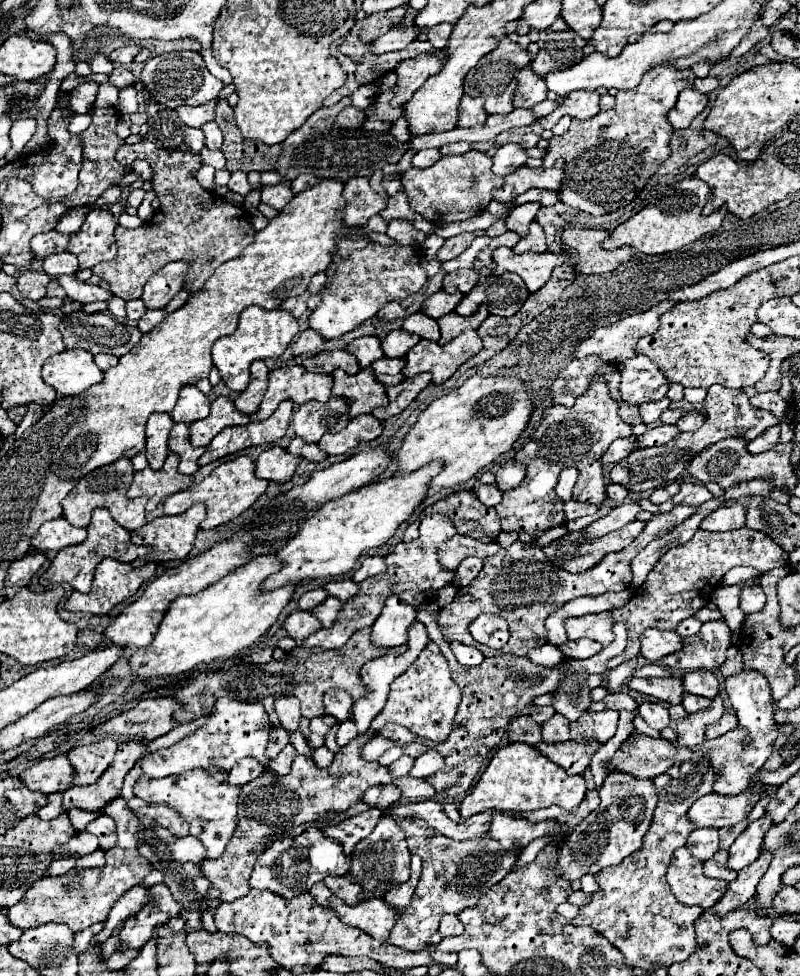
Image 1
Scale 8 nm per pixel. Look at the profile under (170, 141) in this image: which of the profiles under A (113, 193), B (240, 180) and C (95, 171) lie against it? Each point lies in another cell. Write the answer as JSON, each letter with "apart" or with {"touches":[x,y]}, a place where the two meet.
{"A":"apart","B":"apart","C":"apart"}

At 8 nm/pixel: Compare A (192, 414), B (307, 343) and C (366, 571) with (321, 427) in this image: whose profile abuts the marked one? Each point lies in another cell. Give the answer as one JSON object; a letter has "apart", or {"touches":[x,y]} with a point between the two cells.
{"A":"apart","B":"apart","C":"apart"}

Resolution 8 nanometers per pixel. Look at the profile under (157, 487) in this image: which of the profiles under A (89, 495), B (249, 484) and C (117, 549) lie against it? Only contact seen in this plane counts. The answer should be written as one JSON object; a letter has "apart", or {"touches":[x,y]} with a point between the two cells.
{"A":{"touches":[129,486]},"B":{"touches":[178,491]},"C":"apart"}

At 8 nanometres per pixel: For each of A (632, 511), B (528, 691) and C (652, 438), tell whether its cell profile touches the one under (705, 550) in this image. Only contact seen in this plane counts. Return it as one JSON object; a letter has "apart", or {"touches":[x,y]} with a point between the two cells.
{"A":"apart","B":{"touches":[626,642]},"C":"apart"}

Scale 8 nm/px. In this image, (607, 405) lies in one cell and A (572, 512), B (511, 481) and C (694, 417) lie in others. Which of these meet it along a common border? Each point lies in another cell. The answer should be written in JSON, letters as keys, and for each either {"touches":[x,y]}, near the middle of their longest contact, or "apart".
{"A":{"touches":[585,502]},"B":{"touches":[522,479]},"C":"apart"}

